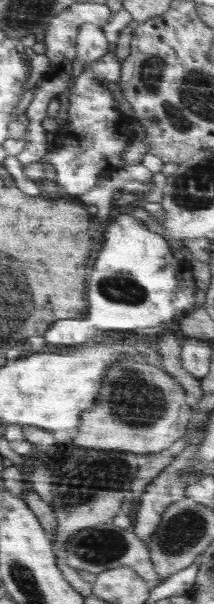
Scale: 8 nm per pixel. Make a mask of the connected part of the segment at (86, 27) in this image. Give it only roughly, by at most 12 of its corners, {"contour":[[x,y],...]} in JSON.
{"contour":[[85,22],[76,39],[76,62],[94,64],[108,50],[100,24]]}

